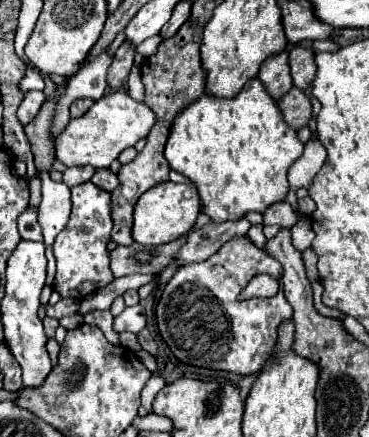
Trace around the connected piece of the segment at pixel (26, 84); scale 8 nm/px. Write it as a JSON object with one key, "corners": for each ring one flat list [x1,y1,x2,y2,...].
{"corners":[[27,68,27,74,21,80,21,90,23,92,29,92,29,90,43,90,43,88,45,88,45,84,43,84,43,80,39,76,39,70]]}

